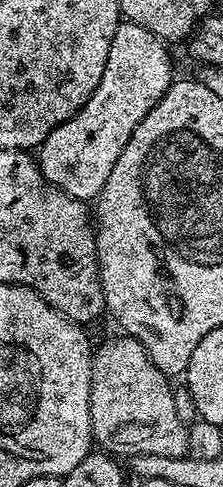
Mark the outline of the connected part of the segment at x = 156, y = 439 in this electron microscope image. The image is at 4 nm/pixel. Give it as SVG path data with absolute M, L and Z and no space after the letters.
M119 334L116 340L107 340L94 349L91 358L91 393L89 394L89 414L91 415L91 434L94 443L102 451L119 458L130 458L141 454L165 454L165 458L177 458L188 455L188 425L177 418L177 406L173 406L175 397L169 377L149 358L145 346L133 337Z

